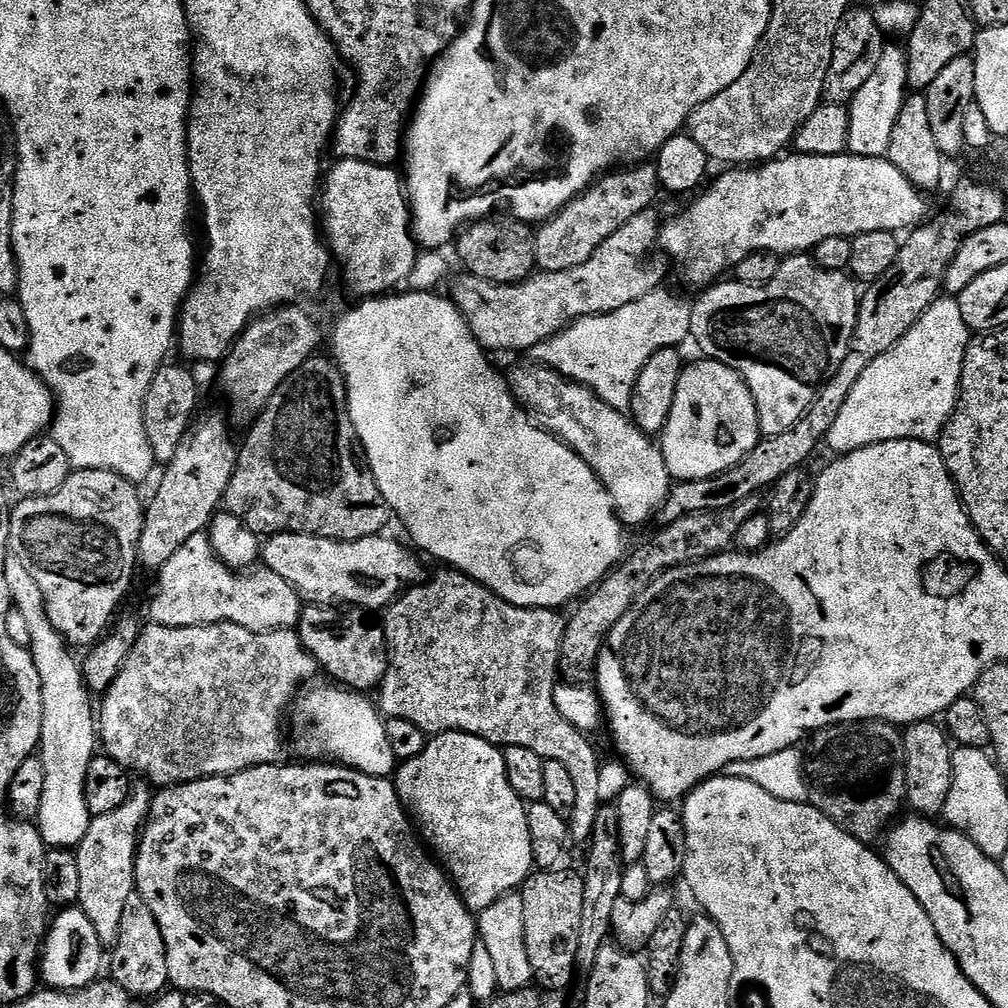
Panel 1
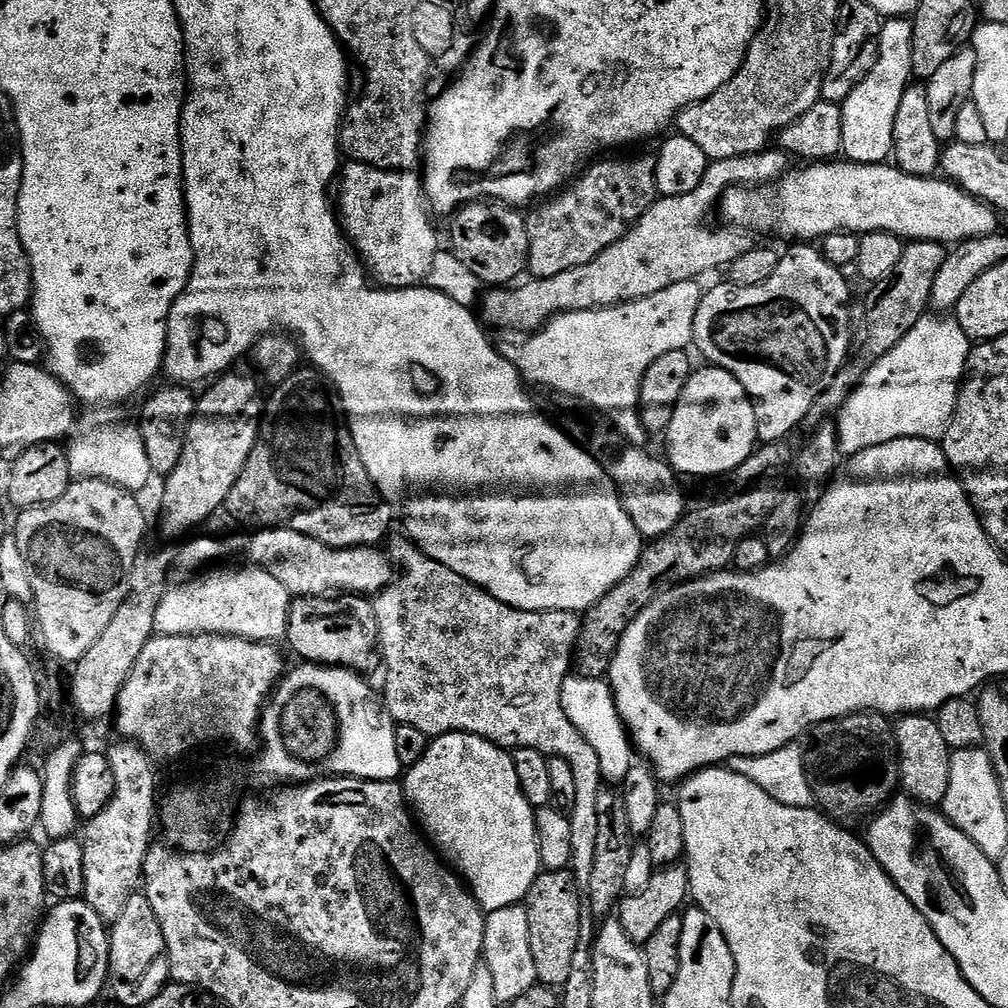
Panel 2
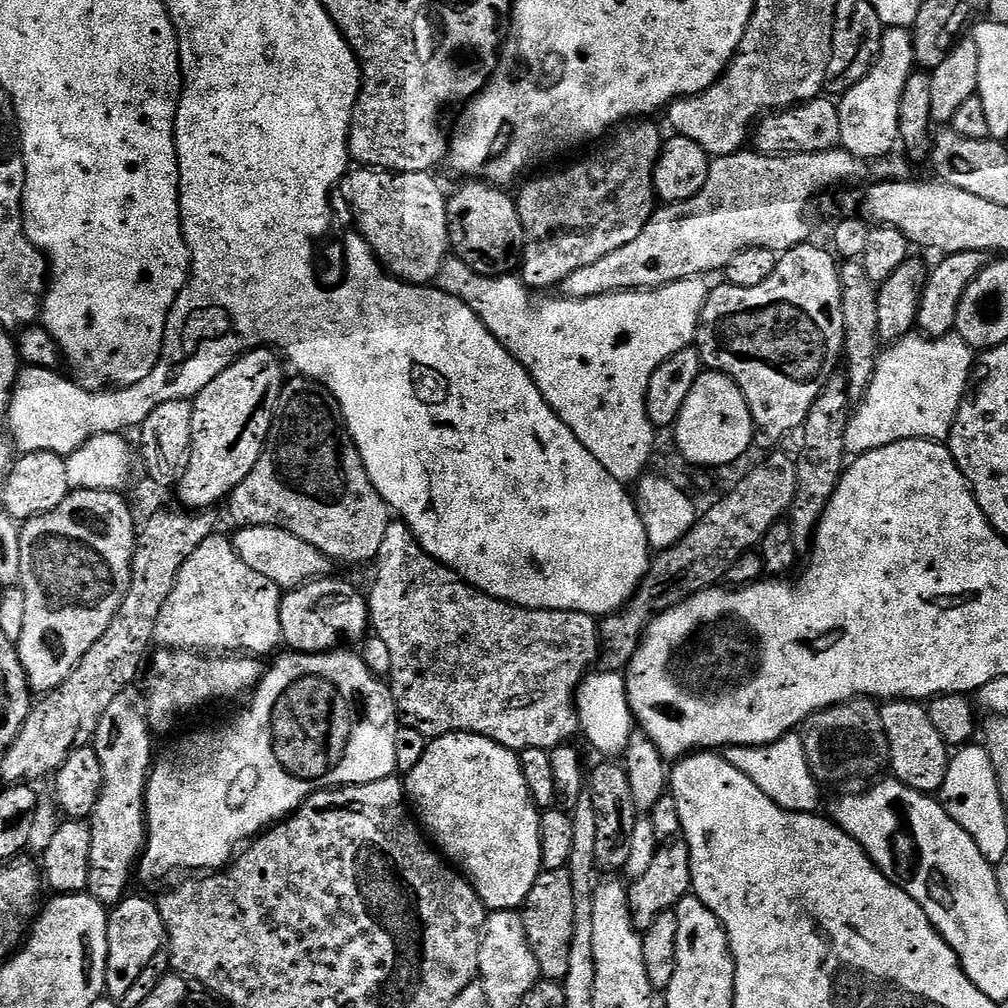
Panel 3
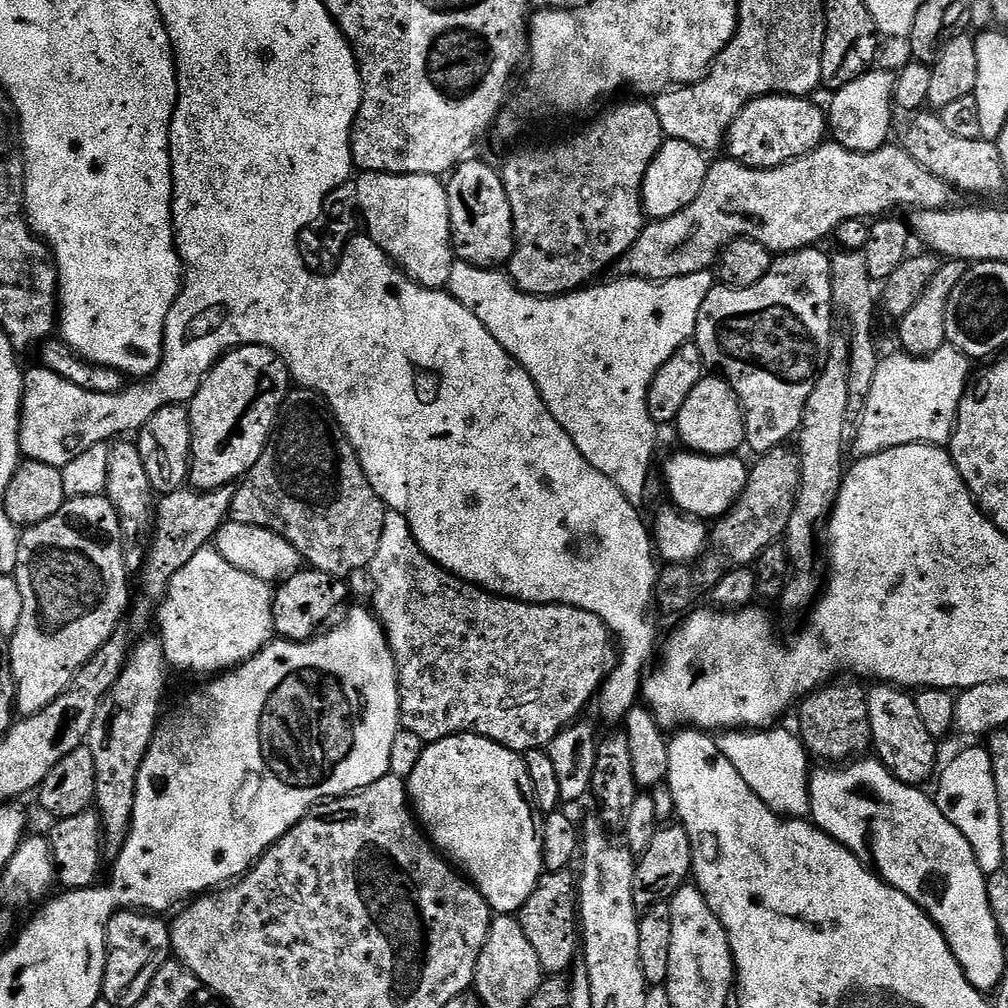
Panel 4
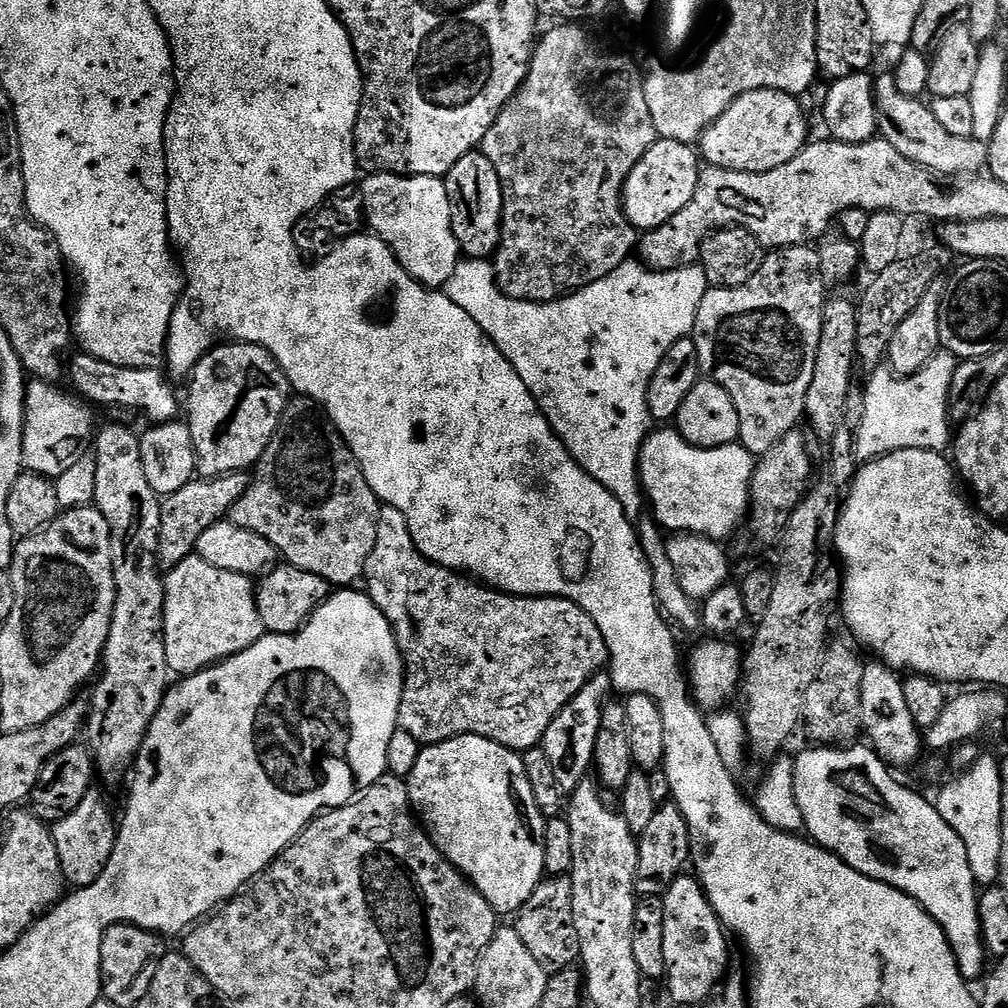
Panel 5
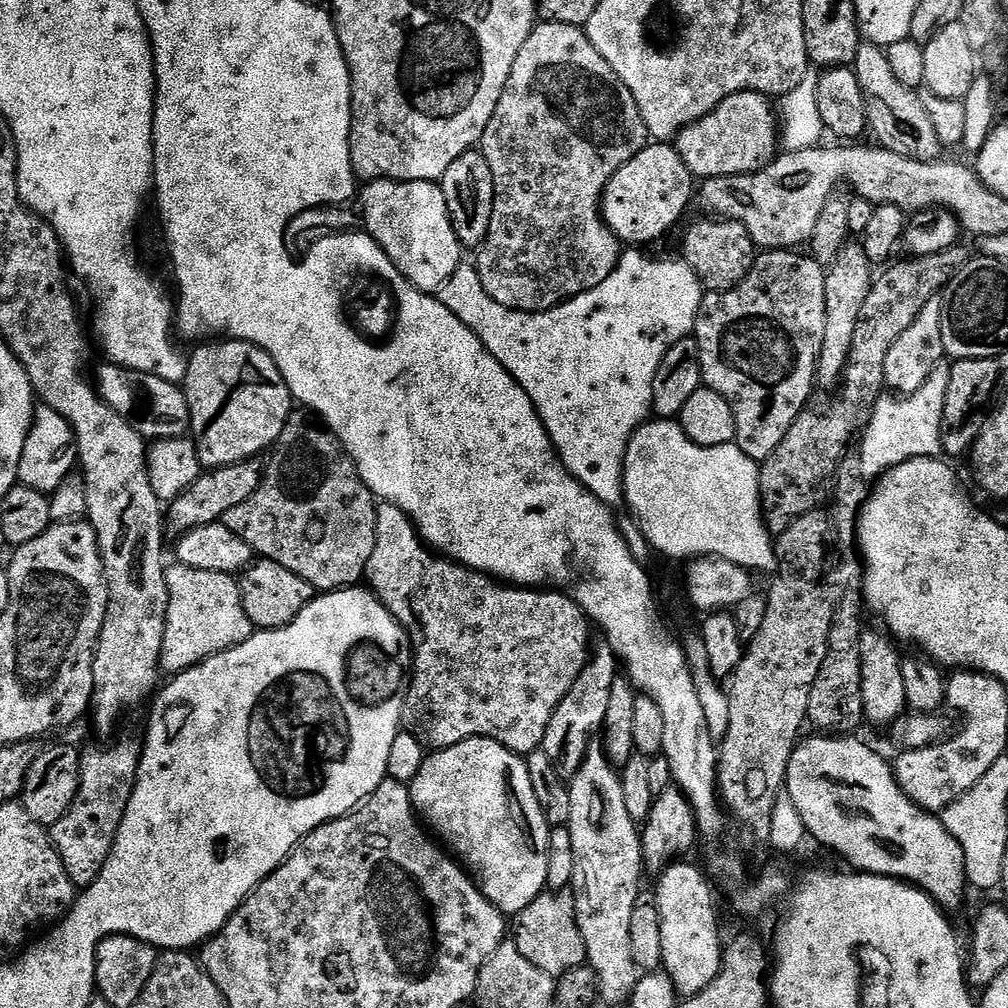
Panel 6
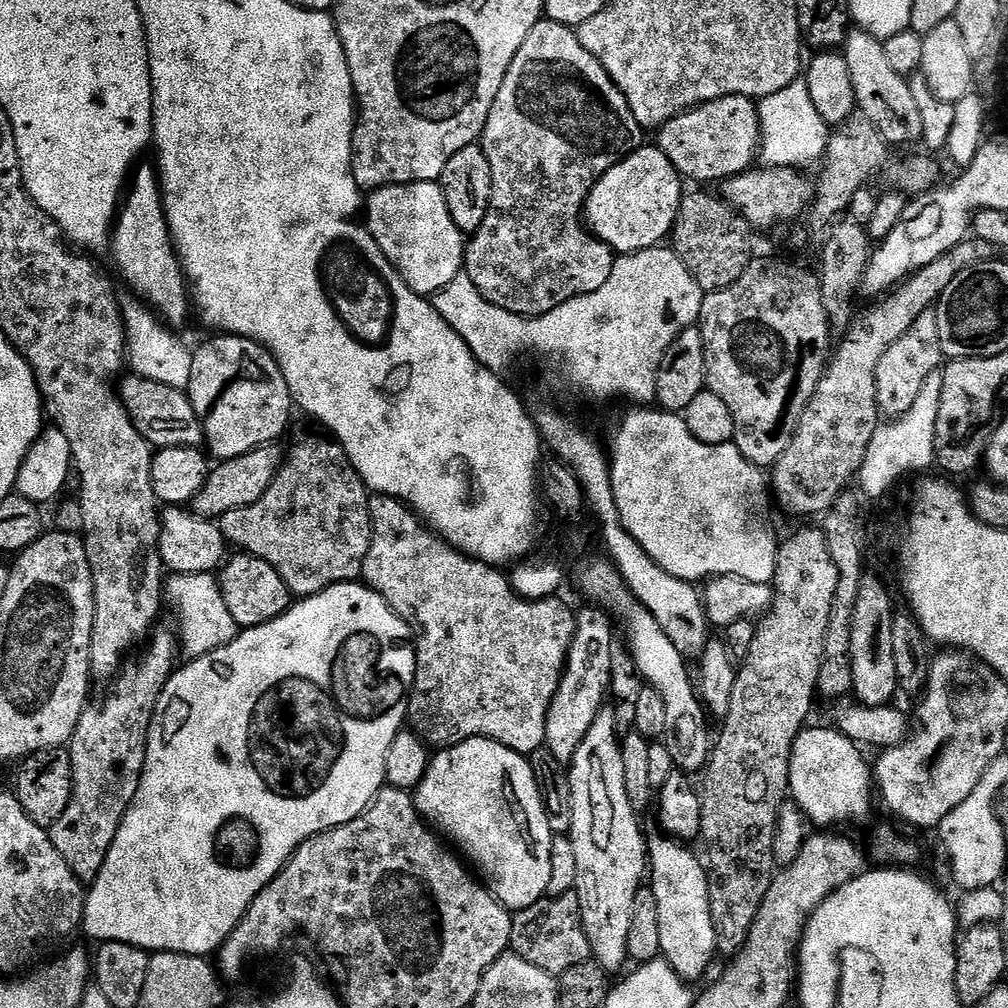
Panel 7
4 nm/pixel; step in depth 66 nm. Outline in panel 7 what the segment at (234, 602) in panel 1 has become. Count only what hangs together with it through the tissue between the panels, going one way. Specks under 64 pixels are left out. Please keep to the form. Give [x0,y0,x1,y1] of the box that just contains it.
[166,573,240,659]

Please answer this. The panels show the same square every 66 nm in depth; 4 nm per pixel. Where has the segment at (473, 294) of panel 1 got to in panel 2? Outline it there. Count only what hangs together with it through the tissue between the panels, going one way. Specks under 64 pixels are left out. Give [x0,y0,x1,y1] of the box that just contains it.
[482,151,790,334]

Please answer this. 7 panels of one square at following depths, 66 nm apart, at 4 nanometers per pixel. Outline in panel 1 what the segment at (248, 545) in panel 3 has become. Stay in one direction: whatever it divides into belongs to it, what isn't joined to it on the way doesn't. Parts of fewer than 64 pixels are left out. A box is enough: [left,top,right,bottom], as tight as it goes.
[262,532,425,614]

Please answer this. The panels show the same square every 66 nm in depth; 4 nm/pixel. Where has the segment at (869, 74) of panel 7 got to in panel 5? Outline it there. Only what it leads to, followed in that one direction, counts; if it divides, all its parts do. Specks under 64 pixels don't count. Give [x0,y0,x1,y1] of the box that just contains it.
[875,75,988,176]

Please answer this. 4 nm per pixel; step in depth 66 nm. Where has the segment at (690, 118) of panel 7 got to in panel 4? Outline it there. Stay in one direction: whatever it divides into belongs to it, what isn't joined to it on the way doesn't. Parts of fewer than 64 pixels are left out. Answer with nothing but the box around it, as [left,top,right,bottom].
[727,94,830,168]

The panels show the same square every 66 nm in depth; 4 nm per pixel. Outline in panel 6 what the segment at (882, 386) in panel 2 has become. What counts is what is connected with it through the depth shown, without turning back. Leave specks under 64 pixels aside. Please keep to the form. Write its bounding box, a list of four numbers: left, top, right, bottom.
[860,367,948,478]

